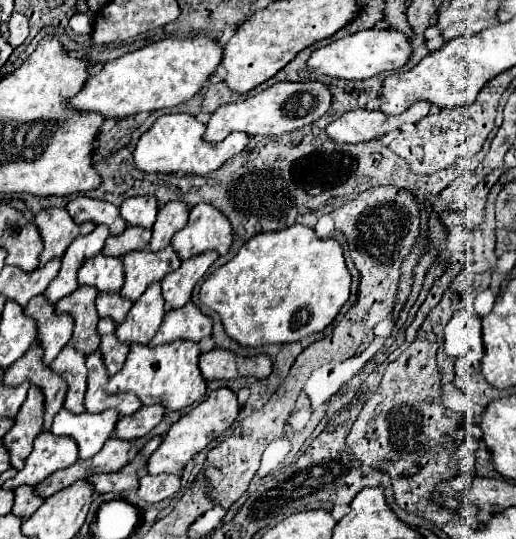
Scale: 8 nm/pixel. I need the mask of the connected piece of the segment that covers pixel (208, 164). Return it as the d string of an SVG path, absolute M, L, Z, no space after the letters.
M165 114L155 120L153 128L149 128L137 142L135 148L135 164L145 172L189 172L189 174L209 174L217 170L225 160L239 154L249 136L245 132L233 132L223 142L207 142L203 140L205 124L199 122L193 114Z

